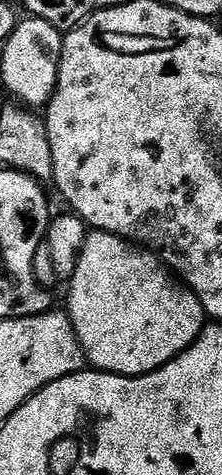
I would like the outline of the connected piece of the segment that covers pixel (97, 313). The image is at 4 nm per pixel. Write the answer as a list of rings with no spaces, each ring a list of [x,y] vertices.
[[[91,230],[88,233],[77,272],[73,272],[69,286],[71,291],[67,294],[65,310],[71,315],[71,323],[86,361],[94,369],[104,370],[106,374],[132,378],[153,372],[185,352],[185,348],[197,340],[205,325],[203,305],[195,293],[178,281],[155,254],[104,230]]]

